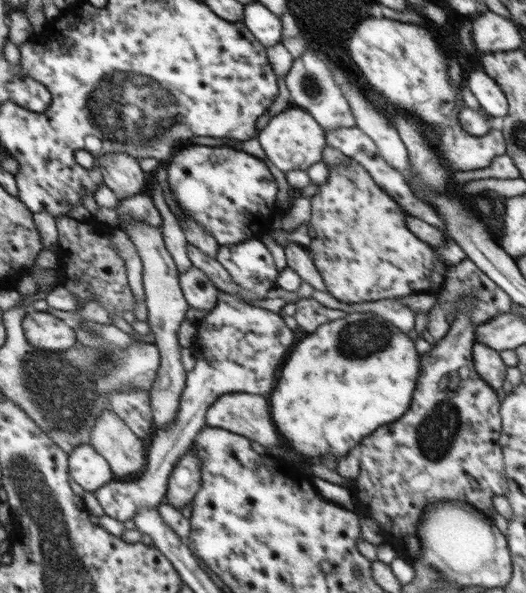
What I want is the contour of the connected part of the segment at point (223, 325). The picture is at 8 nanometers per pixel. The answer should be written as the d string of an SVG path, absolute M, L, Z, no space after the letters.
M222 291L218 293L215 307L199 321L197 339L192 348L196 366L186 374L176 420L162 428L154 428L154 439L147 451L146 471L133 479L114 478L94 492L105 514L120 522L133 520L141 508L154 508L164 502L169 477L205 427L209 407L226 394L266 396L276 386L286 354L294 344L293 330L288 328L280 314L255 307Z

